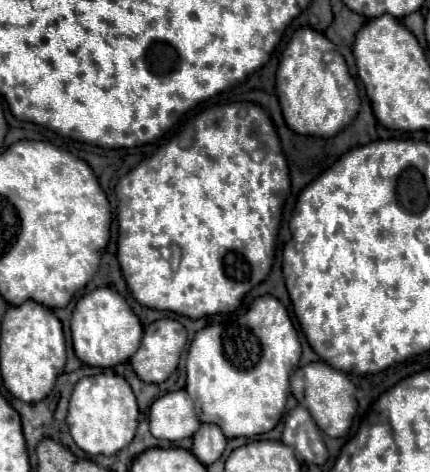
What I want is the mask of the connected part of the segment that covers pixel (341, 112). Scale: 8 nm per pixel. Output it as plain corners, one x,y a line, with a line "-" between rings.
300,28
282,52
276,72
276,92
284,120
290,130
306,136
332,138
342,132
358,114
360,98
344,56
320,32

